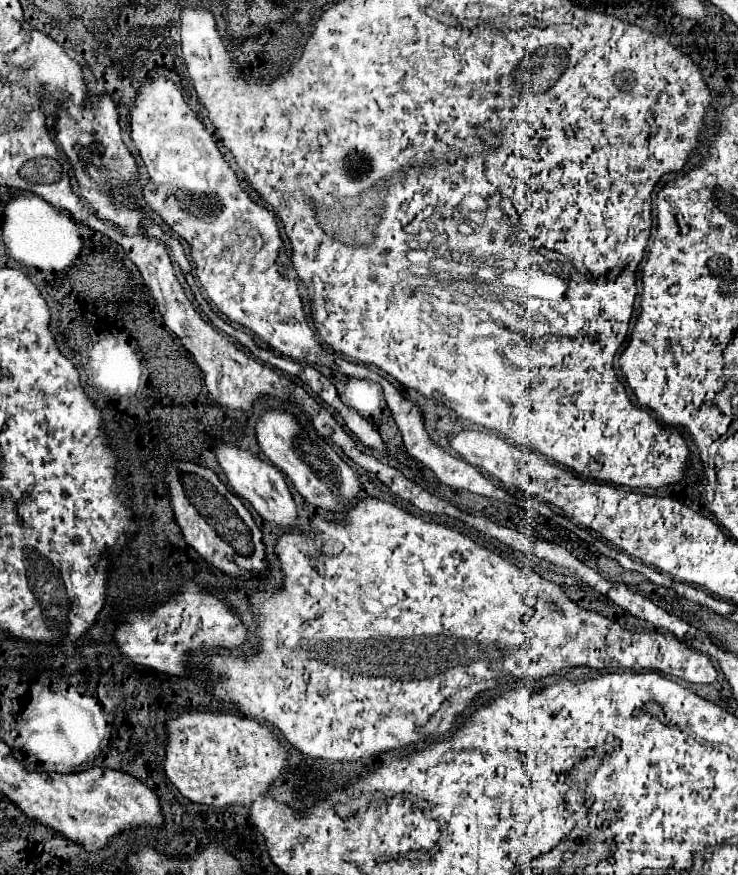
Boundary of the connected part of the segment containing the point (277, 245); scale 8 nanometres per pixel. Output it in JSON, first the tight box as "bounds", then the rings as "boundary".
{"bounds":[130,73,510,501],"boundary":[[[152,73],[140,85],[130,107],[130,137],[146,165],[146,179],[142,181],[142,199],[146,207],[160,215],[178,237],[186,239],[196,265],[198,283],[206,293],[206,299],[214,303],[218,311],[294,361],[326,367],[338,365],[338,371],[348,377],[380,383],[392,417],[402,433],[406,451],[432,469],[440,483],[482,497],[510,501],[510,495],[486,479],[476,467],[434,445],[424,429],[420,409],[404,399],[382,375],[360,363],[338,359],[320,345],[316,333],[306,323],[298,281],[288,279],[278,271],[282,239],[274,213],[256,205],[238,185],[238,177],[222,159],[212,135],[204,129],[196,113],[184,101],[180,89],[166,75]]]}

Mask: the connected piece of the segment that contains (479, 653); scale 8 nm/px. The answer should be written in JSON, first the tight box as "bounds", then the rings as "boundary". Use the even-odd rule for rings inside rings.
{"bounds":[208,499,716,761],"boundary":[[[362,499],[354,509],[348,511],[344,523],[334,523],[326,521],[320,515],[314,517],[312,521],[312,533],[288,533],[280,535],[276,543],[276,553],[282,563],[282,571],[286,575],[284,587],[280,593],[268,595],[268,593],[254,593],[250,595],[252,603],[252,613],[258,621],[258,637],[262,639],[262,649],[254,657],[234,657],[234,655],[210,655],[208,665],[214,673],[212,681],[212,695],[216,699],[228,699],[234,705],[240,707],[240,711],[246,717],[260,719],[260,721],[270,721],[272,725],[278,727],[278,731],[286,737],[288,743],[292,743],[298,751],[302,751],[308,757],[320,757],[320,759],[332,759],[332,761],[358,761],[364,757],[376,757],[384,751],[394,751],[394,749],[404,749],[412,743],[422,741],[422,727],[430,721],[430,717],[440,709],[442,711],[442,721],[440,721],[440,735],[450,731],[454,719],[462,715],[466,709],[472,707],[472,701],[476,699],[478,693],[494,689],[496,679],[500,677],[512,677],[520,679],[522,685],[528,689],[534,689],[540,679],[546,679],[550,675],[566,675],[574,667],[588,667],[596,671],[606,671],[614,669],[614,665],[620,661],[620,669],[626,671],[640,671],[640,669],[656,669],[664,675],[688,681],[688,683],[714,683],[716,681],[716,669],[710,661],[708,655],[684,645],[676,637],[666,637],[662,633],[652,633],[652,635],[638,635],[632,631],[622,629],[618,623],[610,621],[604,615],[598,615],[594,611],[582,609],[576,603],[572,603],[566,593],[536,575],[530,569],[518,569],[510,561],[506,561],[502,555],[492,553],[472,541],[470,537],[448,529],[444,525],[436,523],[426,523],[398,507],[386,501],[378,499]]]}

